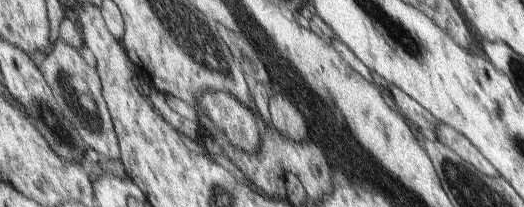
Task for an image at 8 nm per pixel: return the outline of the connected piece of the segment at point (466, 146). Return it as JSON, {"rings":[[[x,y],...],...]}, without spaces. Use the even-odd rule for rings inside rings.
{"rings":[[[441,123],[435,127],[435,136],[444,146],[449,146],[460,159],[464,159],[468,164],[475,166],[476,170],[483,171],[485,175],[496,177],[499,172],[482,156],[482,153],[463,134],[456,132],[451,126]]]}

